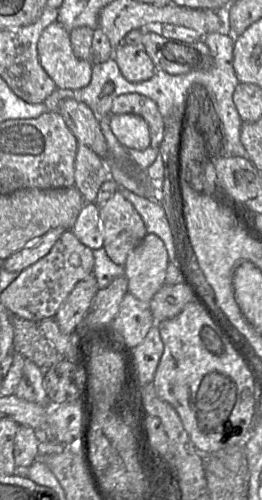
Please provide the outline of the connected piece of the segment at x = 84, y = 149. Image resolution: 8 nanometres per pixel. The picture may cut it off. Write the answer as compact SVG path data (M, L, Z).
M78 144L74 168L74 186L86 203L94 203L102 183L111 178L106 162L87 146Z

